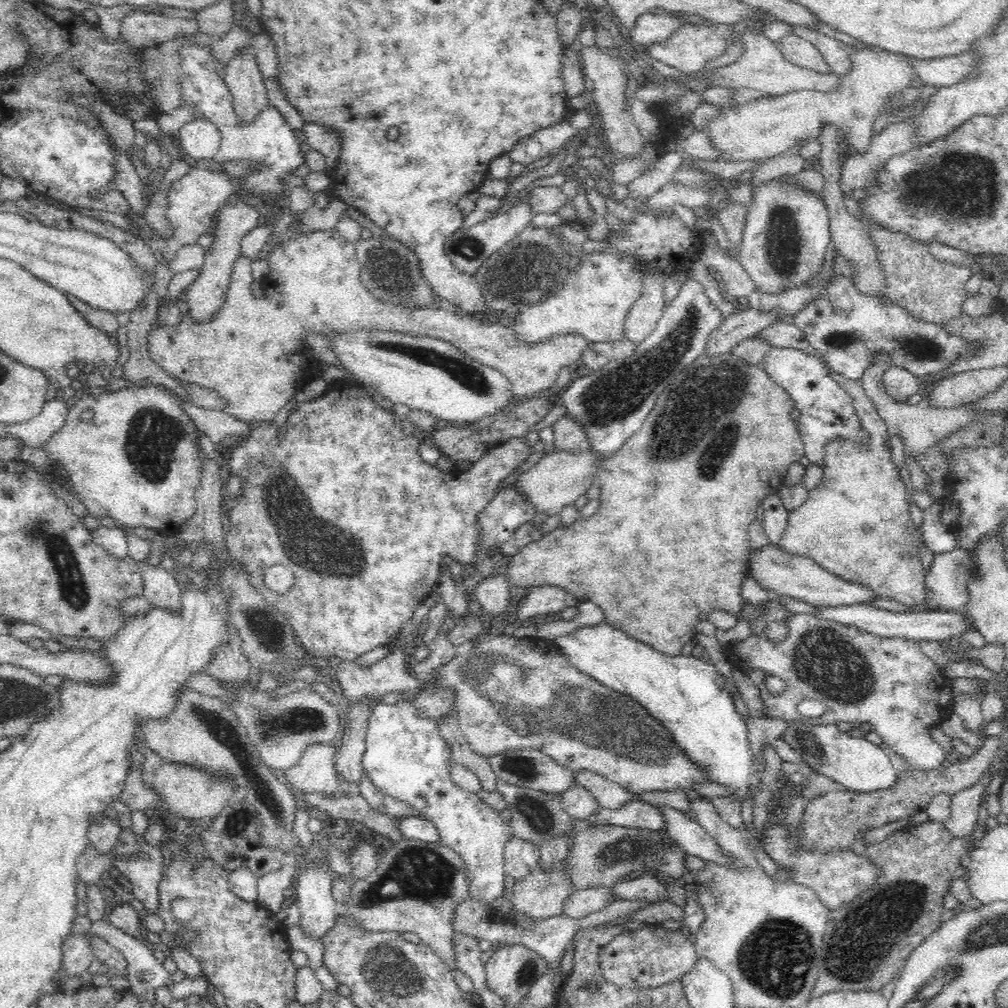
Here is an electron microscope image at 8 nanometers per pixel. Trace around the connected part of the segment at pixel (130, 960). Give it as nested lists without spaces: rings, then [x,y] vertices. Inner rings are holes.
[[[107,917],[98,920],[98,922],[91,922],[89,932],[98,935],[108,944],[122,951],[127,960],[129,972],[128,990],[137,998],[146,998],[146,992],[152,992],[160,986],[167,986],[172,983],[171,974],[152,955],[153,951],[150,950],[147,943],[122,932]]]

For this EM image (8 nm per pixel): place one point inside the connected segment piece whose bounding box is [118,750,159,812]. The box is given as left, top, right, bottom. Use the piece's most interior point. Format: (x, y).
(136, 796)

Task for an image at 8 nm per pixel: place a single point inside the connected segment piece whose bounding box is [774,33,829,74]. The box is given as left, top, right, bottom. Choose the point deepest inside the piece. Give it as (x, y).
(795, 49)

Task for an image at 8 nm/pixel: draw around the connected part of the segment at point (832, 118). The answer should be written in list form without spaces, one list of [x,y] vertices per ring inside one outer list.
[[[865,45],[858,50],[853,48],[853,53],[849,56],[851,60],[851,69],[840,77],[840,86],[828,92],[820,92],[818,90],[798,90],[782,94],[776,97],[762,97],[750,103],[744,103],[736,106],[731,110],[723,110],[720,117],[715,117],[709,128],[706,130],[707,135],[713,141],[714,147],[723,153],[722,161],[745,162],[745,161],[764,161],[772,157],[778,156],[792,147],[802,143],[818,140],[821,129],[825,125],[834,125],[840,132],[846,143],[849,144],[853,152],[864,154],[873,137],[874,122],[883,113],[886,102],[894,96],[904,92],[906,88],[914,86],[918,71],[910,65],[906,55],[899,55],[888,52],[880,47]]]

